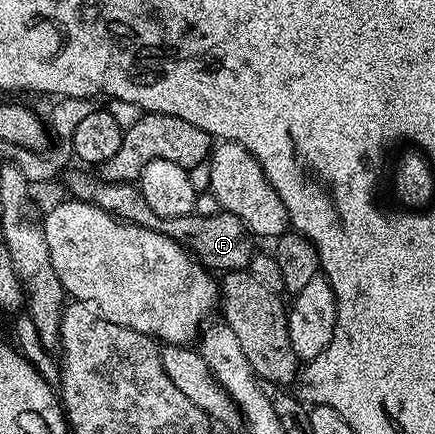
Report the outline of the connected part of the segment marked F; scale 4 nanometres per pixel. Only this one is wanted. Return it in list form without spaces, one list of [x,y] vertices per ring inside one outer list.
[[[70,170],[66,174],[66,190],[71,199],[87,202],[108,212],[113,218],[121,218],[123,222],[131,222],[137,226],[147,226],[180,245],[189,248],[194,257],[211,272],[227,270],[245,270],[256,253],[255,239],[246,225],[236,216],[225,212],[218,214],[185,214],[175,218],[161,218],[148,208],[148,200],[144,200],[142,191],[137,185],[128,182],[105,182],[97,173],[85,174],[82,170]]]

